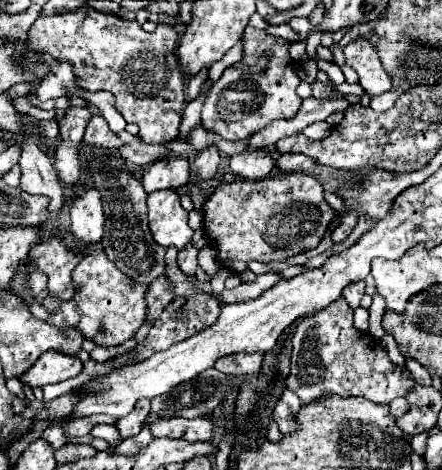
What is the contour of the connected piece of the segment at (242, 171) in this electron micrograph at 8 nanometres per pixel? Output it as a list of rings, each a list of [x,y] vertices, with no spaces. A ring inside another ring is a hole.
[[[247,150],[243,154],[237,154],[229,160],[229,168],[235,176],[245,180],[261,180],[271,176],[275,160],[271,154],[265,154],[263,150]]]

